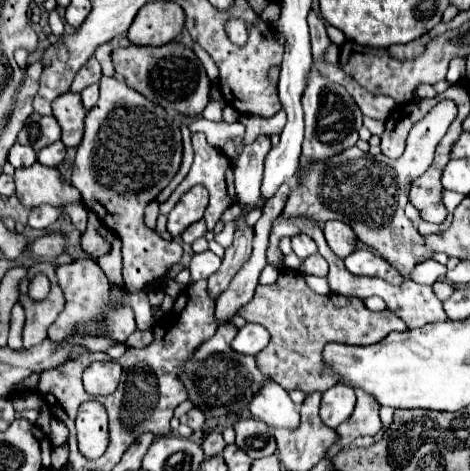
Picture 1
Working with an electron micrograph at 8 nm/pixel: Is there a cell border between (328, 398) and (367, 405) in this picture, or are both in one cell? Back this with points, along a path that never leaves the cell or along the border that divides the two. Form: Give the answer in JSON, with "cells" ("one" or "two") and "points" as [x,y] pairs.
{"cells":"two","points":[[335,429],[338,425],[346,422],[355,409],[357,401],[355,388]]}

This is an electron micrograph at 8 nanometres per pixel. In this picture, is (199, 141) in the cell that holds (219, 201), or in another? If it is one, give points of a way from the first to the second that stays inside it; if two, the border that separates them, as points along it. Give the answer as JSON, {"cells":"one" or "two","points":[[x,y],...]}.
{"cells":"one","points":[[213,189],[213,159]]}

